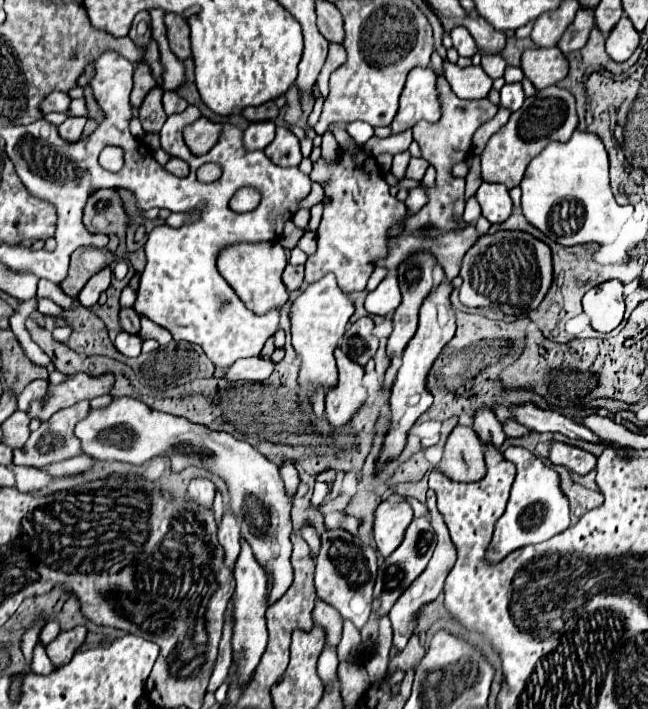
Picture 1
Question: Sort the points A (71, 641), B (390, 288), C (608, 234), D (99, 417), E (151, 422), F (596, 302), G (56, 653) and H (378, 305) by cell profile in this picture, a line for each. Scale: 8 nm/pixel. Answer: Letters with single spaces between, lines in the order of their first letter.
A G
B H
C
D E
F

